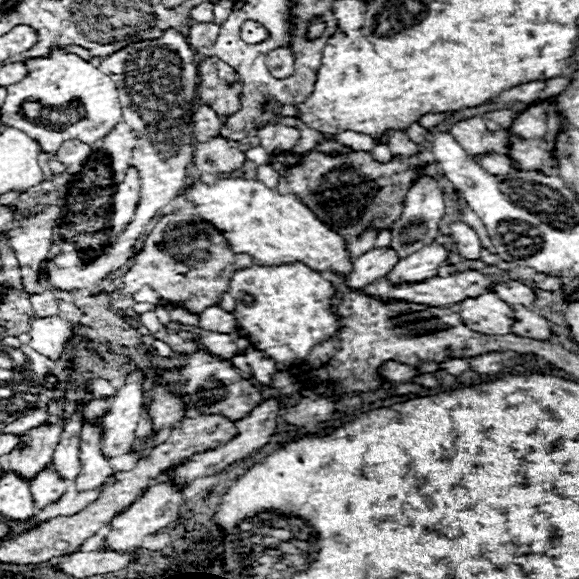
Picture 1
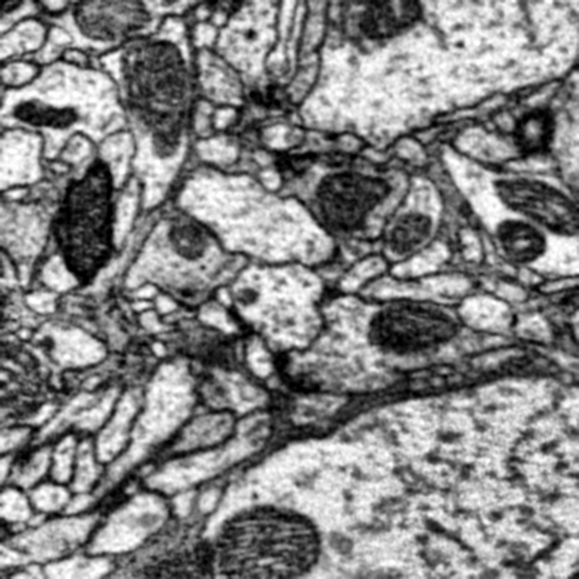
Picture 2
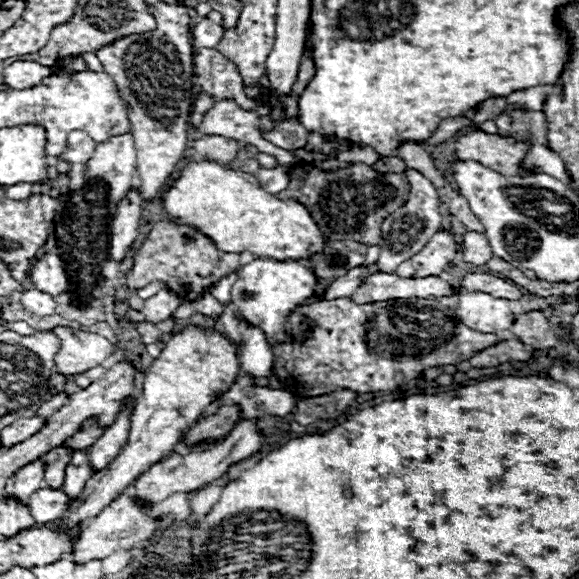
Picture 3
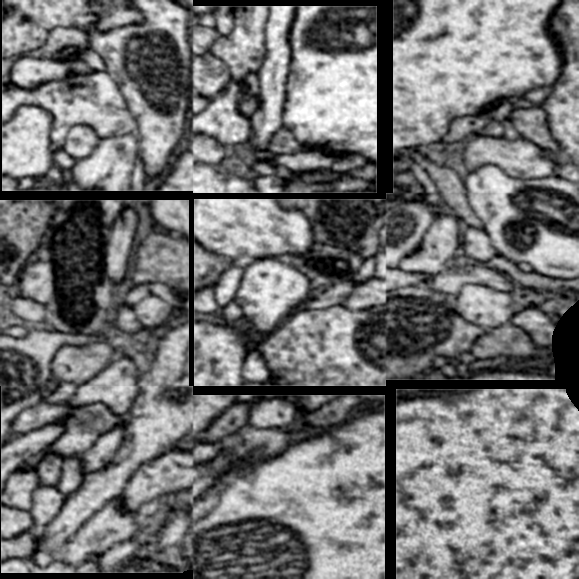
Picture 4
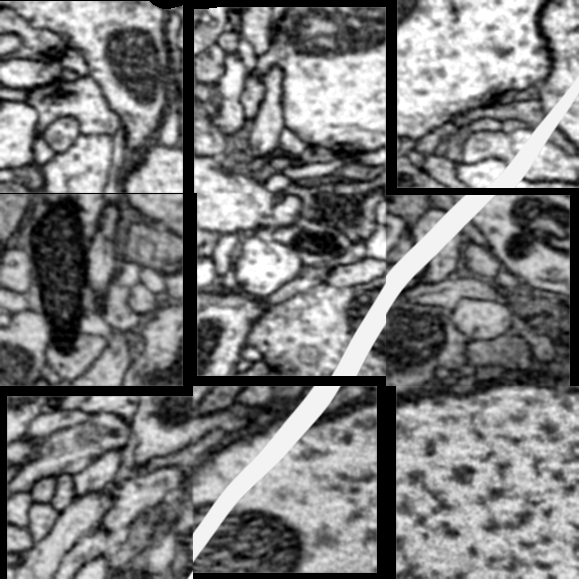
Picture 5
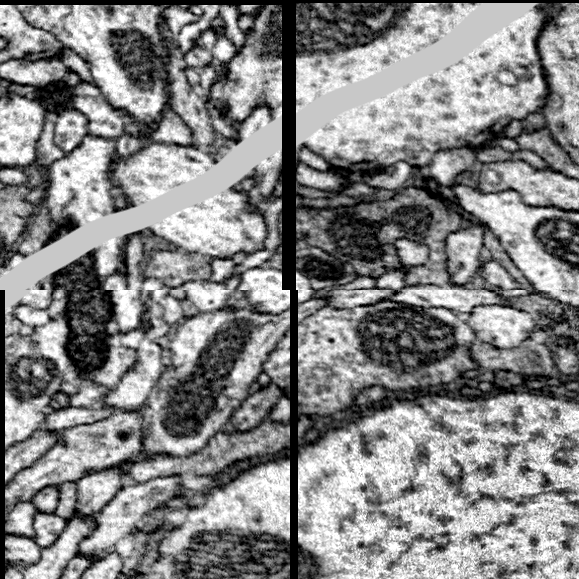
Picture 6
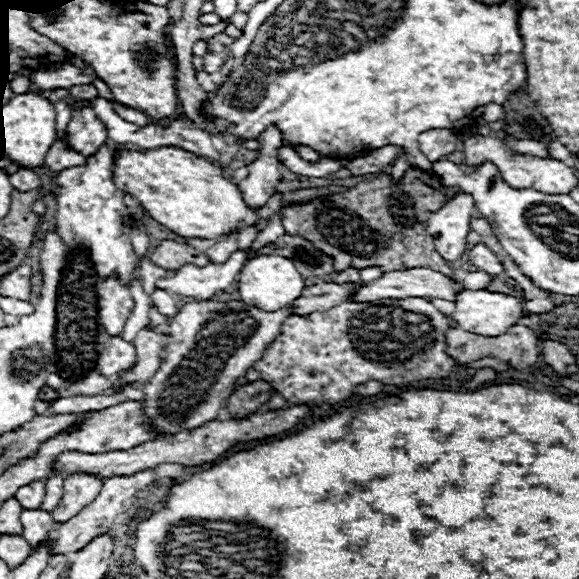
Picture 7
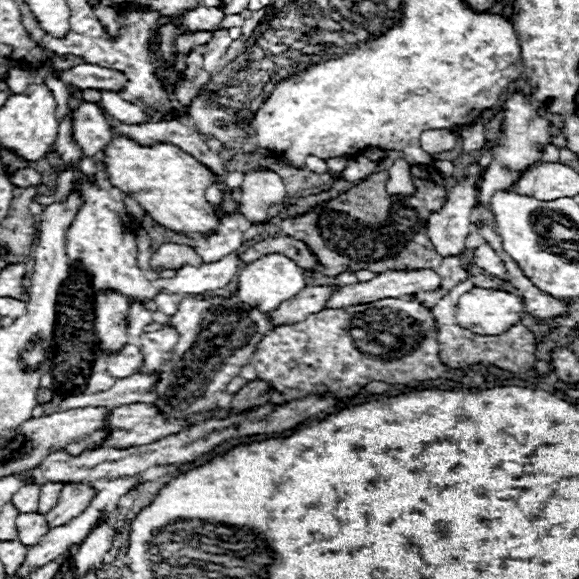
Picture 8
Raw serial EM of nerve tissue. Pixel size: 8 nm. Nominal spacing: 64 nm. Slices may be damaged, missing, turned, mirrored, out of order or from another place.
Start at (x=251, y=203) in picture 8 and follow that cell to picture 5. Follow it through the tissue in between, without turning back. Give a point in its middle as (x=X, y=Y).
(x=269, y=125)

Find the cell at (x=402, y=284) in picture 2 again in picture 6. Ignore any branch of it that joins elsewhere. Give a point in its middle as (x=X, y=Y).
(x=341, y=299)

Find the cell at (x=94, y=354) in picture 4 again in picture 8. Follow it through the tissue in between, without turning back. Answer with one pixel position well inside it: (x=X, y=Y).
(x=128, y=361)

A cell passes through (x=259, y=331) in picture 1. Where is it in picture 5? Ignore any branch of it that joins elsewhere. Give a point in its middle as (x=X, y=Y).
(x=264, y=266)

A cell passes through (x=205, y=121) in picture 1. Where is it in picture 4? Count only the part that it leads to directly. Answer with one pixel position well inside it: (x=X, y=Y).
(x=194, y=106)

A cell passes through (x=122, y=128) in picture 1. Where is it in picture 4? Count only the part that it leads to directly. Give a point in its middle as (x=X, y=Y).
(x=107, y=172)

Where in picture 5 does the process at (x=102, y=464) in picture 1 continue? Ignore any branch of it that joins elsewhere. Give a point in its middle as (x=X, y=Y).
(x=65, y=494)

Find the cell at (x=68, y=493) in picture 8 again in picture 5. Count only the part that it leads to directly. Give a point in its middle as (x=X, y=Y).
(x=101, y=473)

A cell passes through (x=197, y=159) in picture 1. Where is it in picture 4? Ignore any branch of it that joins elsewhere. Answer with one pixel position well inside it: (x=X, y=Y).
(x=202, y=149)

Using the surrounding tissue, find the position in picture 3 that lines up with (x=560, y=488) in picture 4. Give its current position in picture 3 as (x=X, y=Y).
(x=551, y=485)

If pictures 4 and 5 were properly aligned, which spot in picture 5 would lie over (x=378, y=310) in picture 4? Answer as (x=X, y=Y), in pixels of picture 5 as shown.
(x=374, y=287)

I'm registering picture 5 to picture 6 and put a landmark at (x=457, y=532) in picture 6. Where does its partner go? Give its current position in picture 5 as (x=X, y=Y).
(x=458, y=524)

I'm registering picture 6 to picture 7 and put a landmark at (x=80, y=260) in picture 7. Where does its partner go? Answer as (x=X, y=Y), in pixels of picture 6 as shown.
(x=77, y=274)

